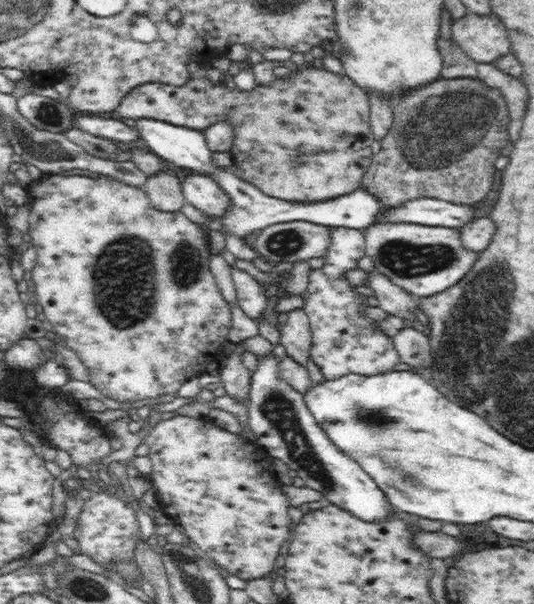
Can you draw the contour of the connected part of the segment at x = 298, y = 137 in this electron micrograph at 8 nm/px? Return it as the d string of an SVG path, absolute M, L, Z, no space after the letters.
M307 64L307 66L299 68L297 73L293 71L287 77L276 77L271 86L257 84L251 91L231 90L228 86L221 83L211 82L203 74L197 75L181 87L170 86L159 82L146 83L134 87L130 92L125 94L121 103L115 108L120 117L137 119L164 119L171 125L177 125L183 128L204 131L211 125L218 122L229 122L233 128L234 136L230 147L230 155L232 156L232 173L241 176L247 183L259 188L265 195L270 198L281 198L282 200L293 202L320 202L354 192L361 186L362 177L368 171L369 164L372 163L371 143L374 141L374 135L370 125L370 101L365 91L345 74L337 74L325 69L319 69L315 66Z

